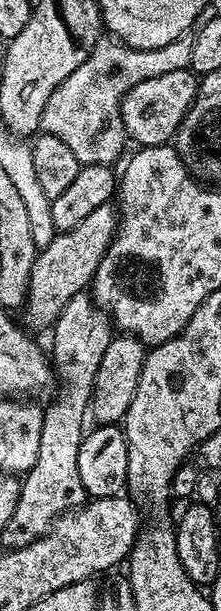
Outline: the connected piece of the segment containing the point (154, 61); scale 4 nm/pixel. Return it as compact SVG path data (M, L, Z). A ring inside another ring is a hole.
M113 38L98 40L91 50L91 54L83 62L83 66L79 66L79 70L75 70L75 74L66 78L54 90L51 98L47 98L45 117L41 119L40 131L59 138L75 154L81 166L87 164L116 165L116 160L122 159L121 151L124 150L125 144L127 145L125 127L121 117L123 98L136 84L147 78L167 74L171 70L189 68L192 62L192 46L193 41L189 38L186 38L186 40L185 38L178 38L175 42L171 42L167 46L159 46L155 50L139 50L131 47L128 42L118 42Z

